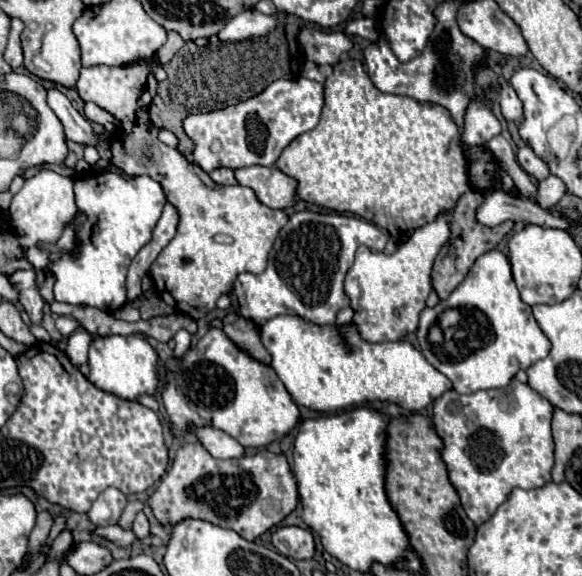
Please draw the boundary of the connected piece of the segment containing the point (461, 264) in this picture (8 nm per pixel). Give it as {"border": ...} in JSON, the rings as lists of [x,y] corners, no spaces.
{"border":[[[459,201],[457,207],[453,209],[451,237],[439,251],[435,265],[433,265],[433,273],[431,273],[433,289],[437,291],[439,299],[447,299],[449,293],[465,279],[465,275],[471,269],[471,265],[475,263],[475,259],[479,255],[483,255],[485,251],[491,251],[513,229],[513,221],[505,221],[503,225],[497,225],[497,227],[483,227],[481,223],[477,223],[477,219],[475,219],[477,205],[479,205],[479,201]]]}

